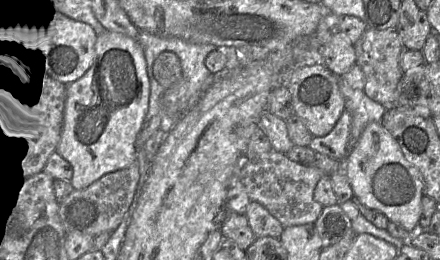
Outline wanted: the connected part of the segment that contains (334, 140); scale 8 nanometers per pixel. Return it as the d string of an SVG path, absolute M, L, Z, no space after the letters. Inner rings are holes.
M344 110L331 132L323 137L313 137L309 148L332 159L345 161L351 123L351 114Z

